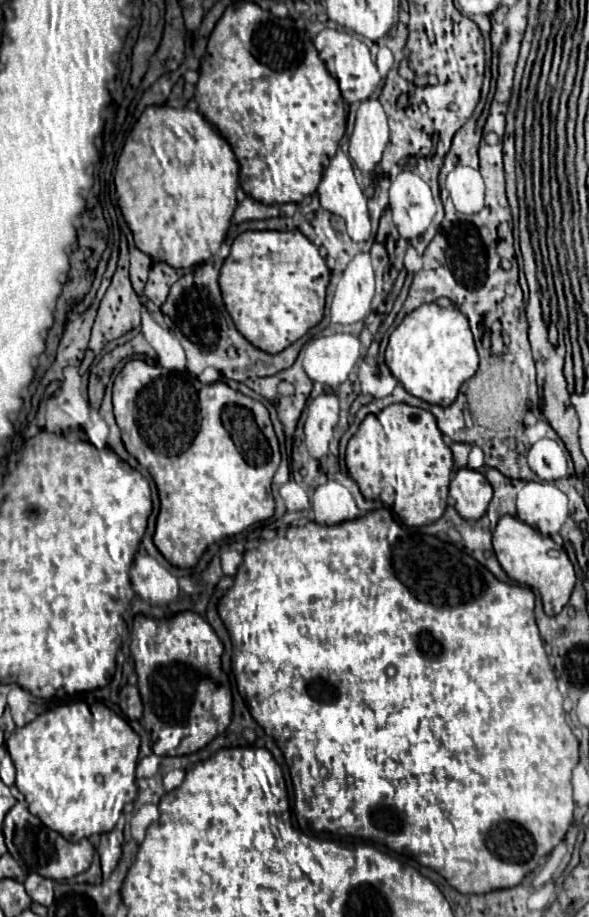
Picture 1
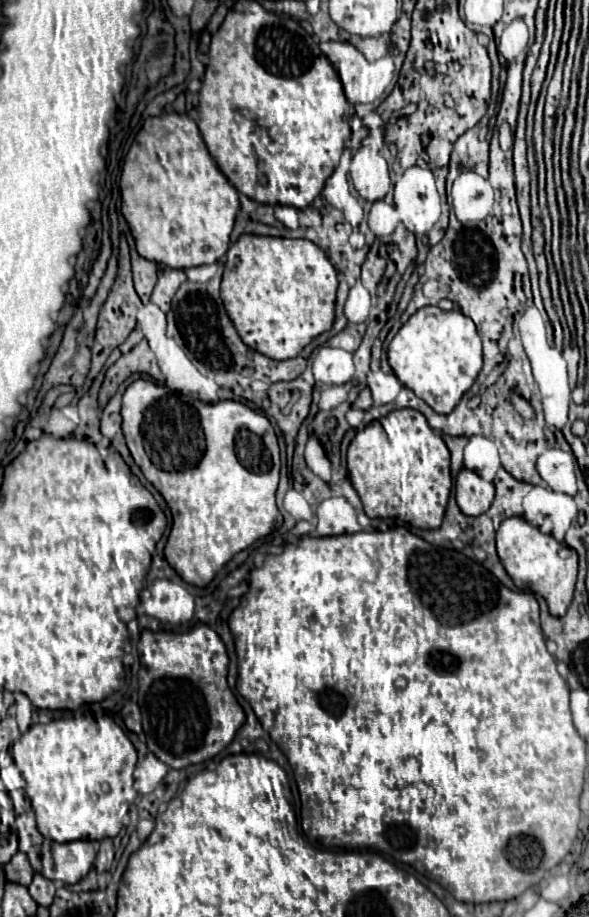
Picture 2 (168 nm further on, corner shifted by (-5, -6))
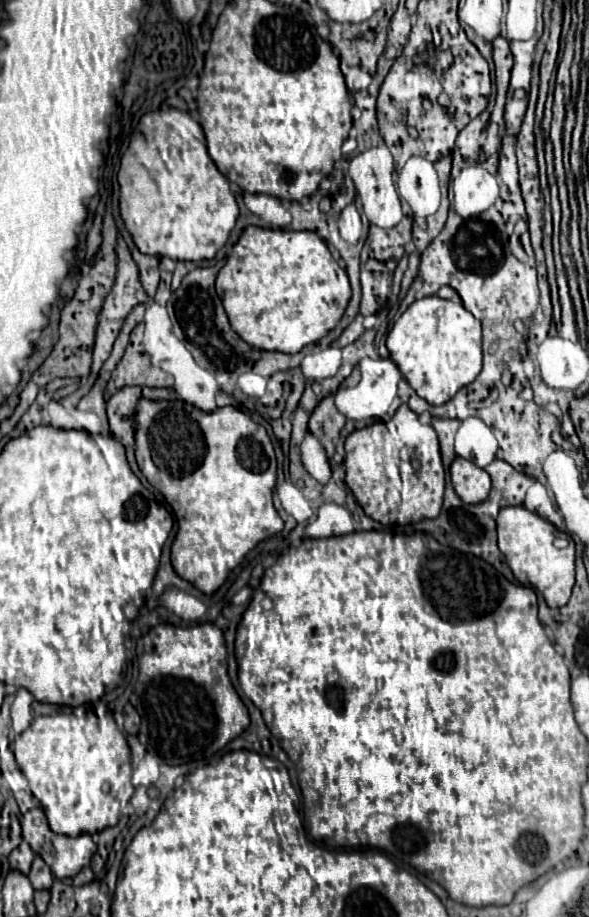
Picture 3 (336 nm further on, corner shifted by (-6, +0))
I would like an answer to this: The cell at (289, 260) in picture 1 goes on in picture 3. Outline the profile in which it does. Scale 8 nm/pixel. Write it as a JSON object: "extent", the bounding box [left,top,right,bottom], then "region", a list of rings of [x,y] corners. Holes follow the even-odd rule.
{"extent":[217,226,351,354],"region":[[[247,226],[233,246],[231,256],[217,274],[217,294],[225,306],[231,328],[249,344],[259,350],[275,350],[297,354],[303,346],[317,342],[341,320],[351,298],[347,272],[335,262],[327,244],[315,232],[293,230],[267,230]]]}

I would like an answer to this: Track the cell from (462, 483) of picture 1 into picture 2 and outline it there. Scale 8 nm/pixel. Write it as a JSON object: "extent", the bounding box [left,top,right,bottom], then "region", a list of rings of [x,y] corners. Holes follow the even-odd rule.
{"extent":[456,468,494,516],"region":[[[462,468],[456,476],[456,502],[466,516],[480,516],[488,510],[494,498],[492,482],[482,480],[476,472]]]}

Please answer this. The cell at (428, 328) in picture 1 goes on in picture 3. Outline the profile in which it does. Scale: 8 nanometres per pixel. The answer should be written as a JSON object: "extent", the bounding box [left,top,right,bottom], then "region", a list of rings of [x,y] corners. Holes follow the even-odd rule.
{"extent":[387,296,481,406],"region":[[[427,296],[415,300],[393,324],[387,348],[411,388],[429,404],[441,406],[481,372],[481,322],[463,304]]]}

